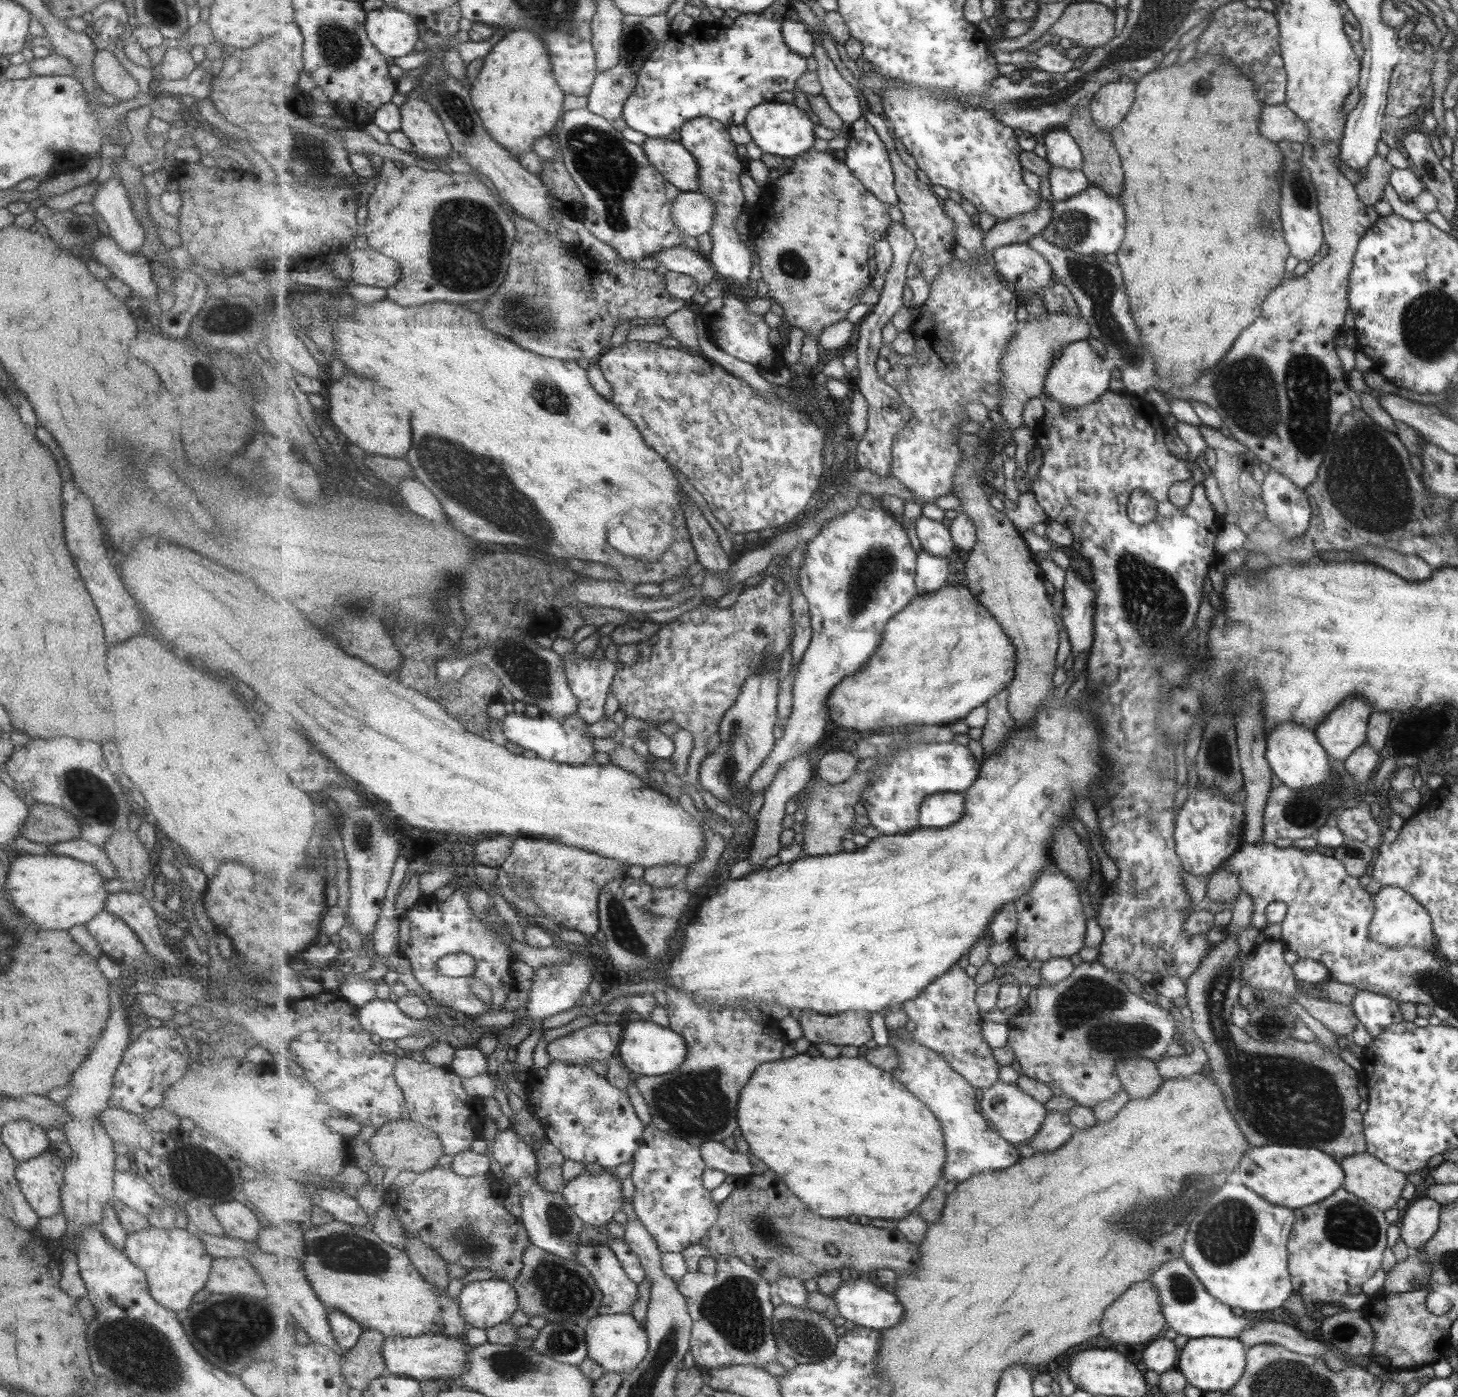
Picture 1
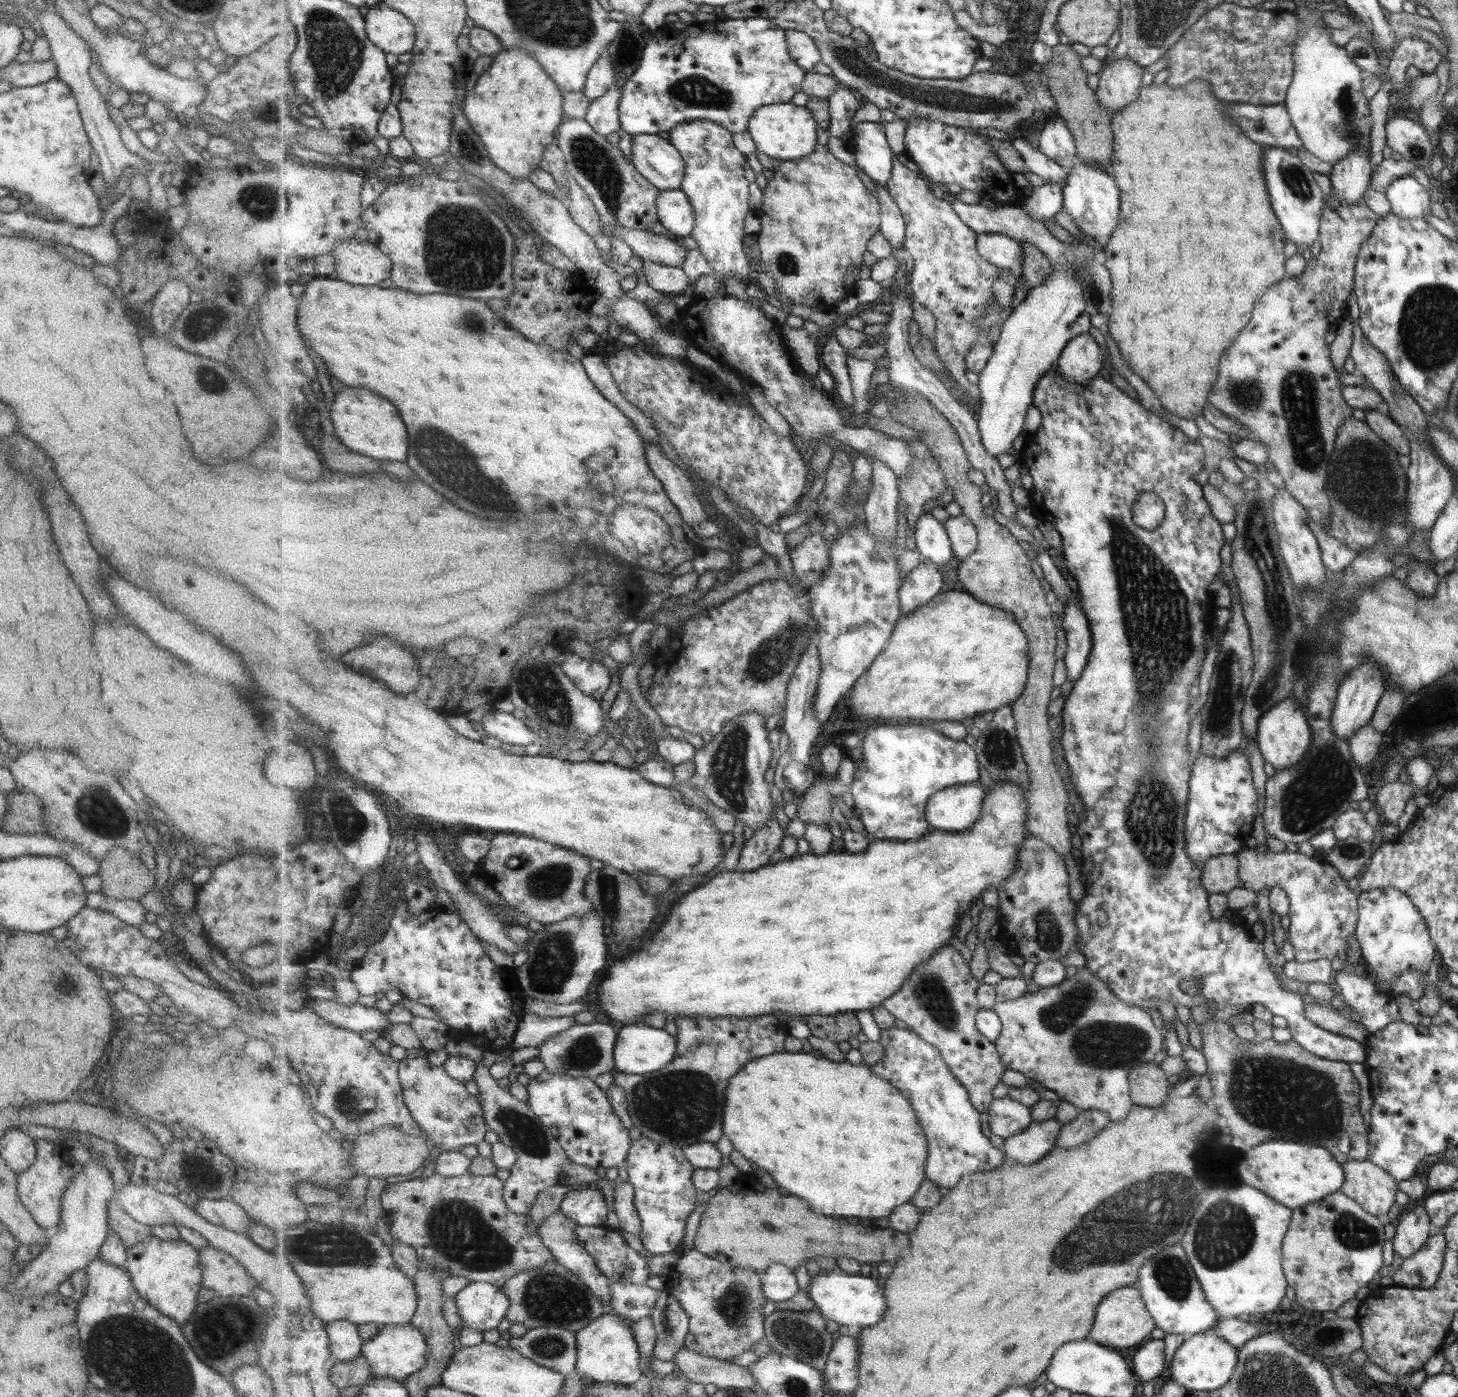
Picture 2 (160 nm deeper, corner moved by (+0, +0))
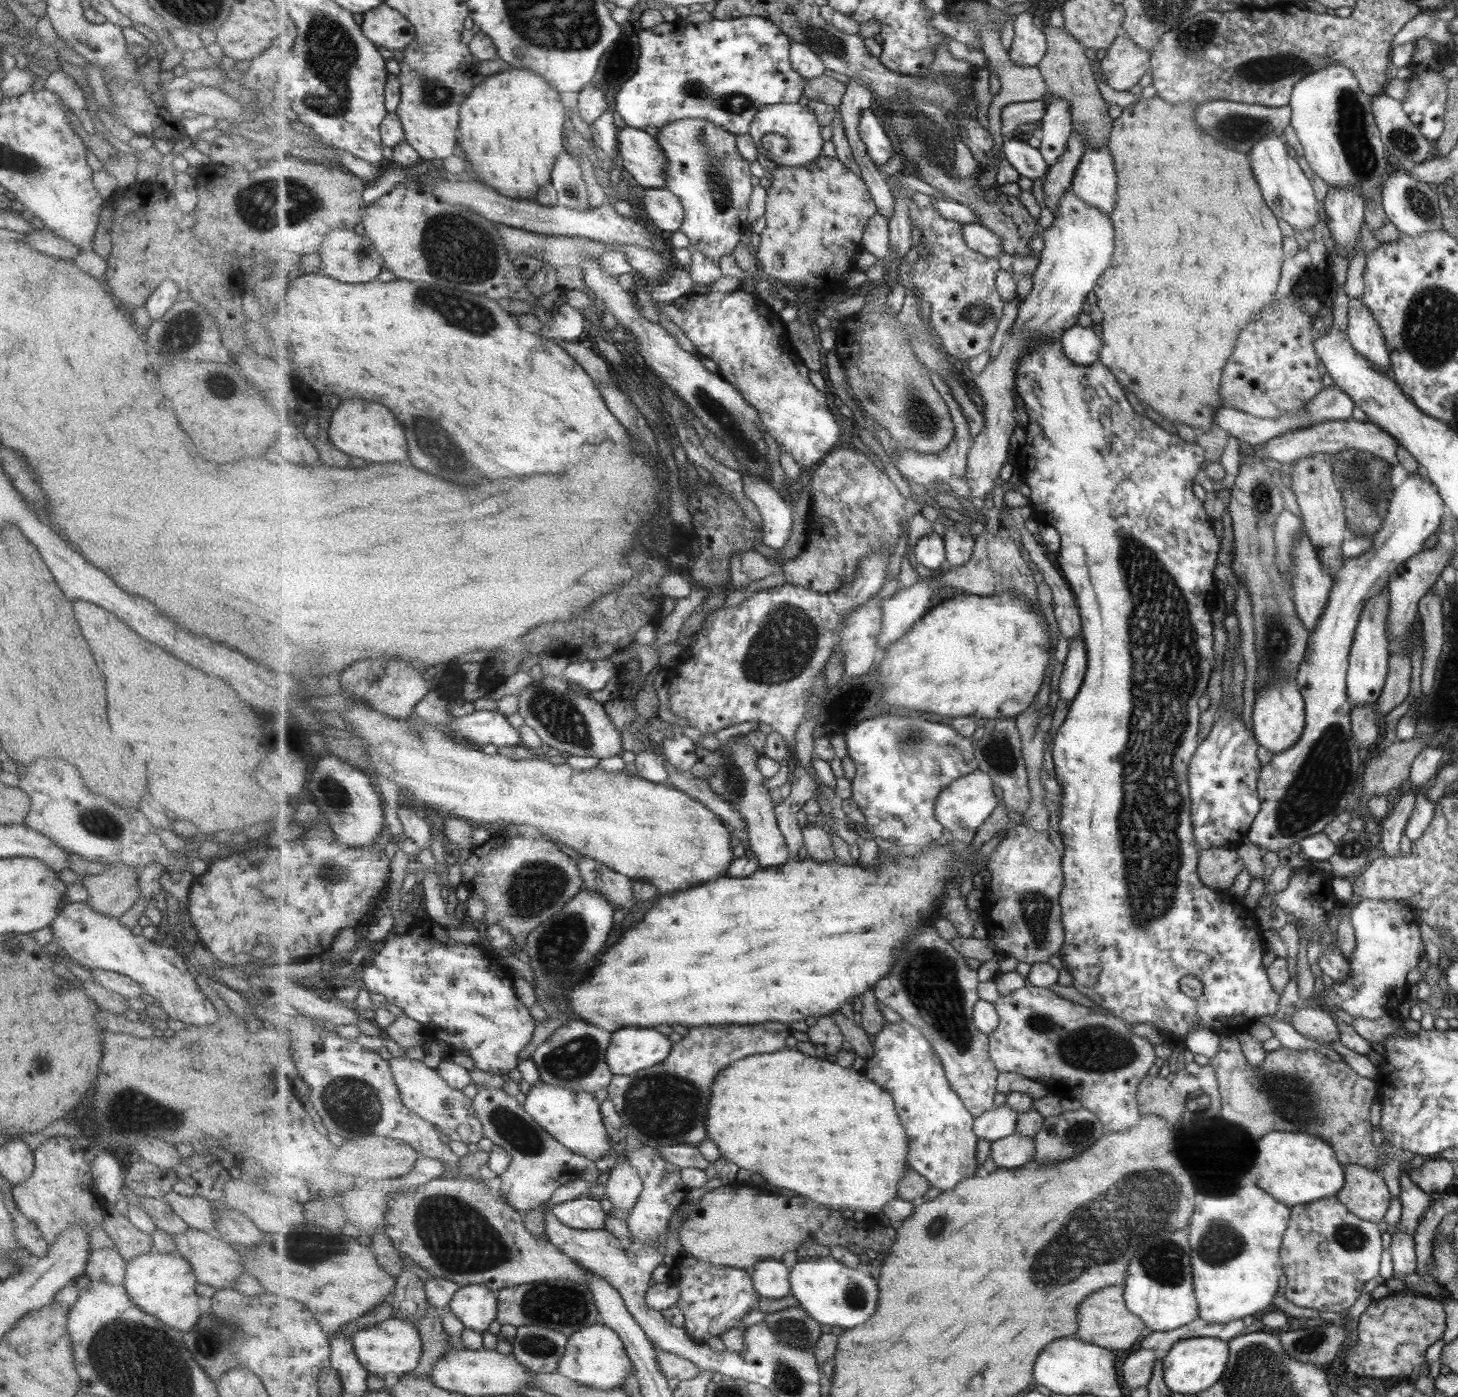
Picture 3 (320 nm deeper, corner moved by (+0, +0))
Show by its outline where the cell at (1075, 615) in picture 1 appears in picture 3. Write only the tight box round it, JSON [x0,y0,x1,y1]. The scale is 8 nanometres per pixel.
[1059,638,1087,706]

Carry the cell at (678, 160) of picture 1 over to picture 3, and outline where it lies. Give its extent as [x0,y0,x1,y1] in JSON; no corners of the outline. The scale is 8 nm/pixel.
[618,124,670,189]

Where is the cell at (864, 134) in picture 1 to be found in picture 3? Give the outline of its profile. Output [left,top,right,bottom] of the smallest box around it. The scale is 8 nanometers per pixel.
[858,109,895,166]

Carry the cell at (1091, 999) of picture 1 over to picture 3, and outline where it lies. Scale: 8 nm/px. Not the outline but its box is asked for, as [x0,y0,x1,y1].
[990,984,1155,1132]

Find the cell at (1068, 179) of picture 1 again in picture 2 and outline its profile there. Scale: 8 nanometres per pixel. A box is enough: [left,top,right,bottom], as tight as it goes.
[1015,133,1069,185]

